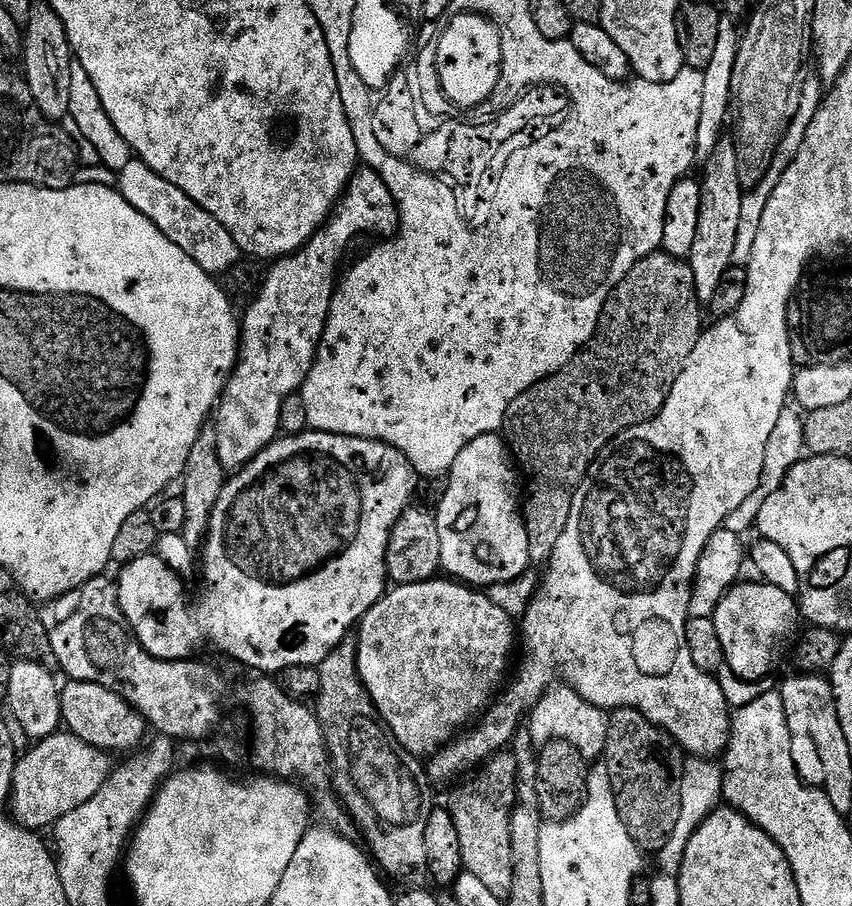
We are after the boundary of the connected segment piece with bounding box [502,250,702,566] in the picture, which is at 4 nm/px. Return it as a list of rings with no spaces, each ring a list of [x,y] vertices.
[[[663,250],[651,252],[646,258],[638,261],[634,266],[634,270],[630,270],[626,274],[626,278],[622,278],[620,285],[610,294],[610,298],[605,302],[604,309],[600,314],[600,321],[596,326],[596,332],[592,335],[591,340],[580,349],[577,355],[559,372],[555,372],[552,376],[547,376],[546,379],[540,380],[518,398],[514,398],[514,402],[504,419],[502,435],[508,441],[508,447],[512,450],[515,463],[523,469],[523,479],[524,476],[528,479],[528,496],[526,492],[522,500],[522,511],[524,514],[524,525],[528,531],[528,541],[530,542],[528,559],[533,565],[547,565],[548,559],[554,554],[554,546],[558,546],[558,538],[562,538],[562,530],[566,530],[566,522],[570,522],[570,506],[574,502],[574,494],[578,490],[580,483],[587,478],[588,470],[592,467],[592,463],[599,458],[617,436],[621,436],[623,432],[630,430],[634,426],[654,419],[662,410],[666,398],[670,398],[670,390],[674,390],[674,382],[678,382],[678,374],[682,374],[682,370],[686,366],[686,362],[690,358],[690,354],[700,337],[702,331],[700,311],[702,311],[702,305],[696,293],[694,270],[691,263],[687,259],[679,260],[674,258],[669,252]]]

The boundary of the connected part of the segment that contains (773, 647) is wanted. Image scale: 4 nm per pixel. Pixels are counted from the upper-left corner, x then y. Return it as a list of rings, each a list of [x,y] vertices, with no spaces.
[[[737,582],[733,585],[718,602],[714,619],[727,671],[732,671],[740,680],[766,679],[783,662],[784,655],[787,652],[789,655],[792,635],[802,624],[797,597],[763,582]]]

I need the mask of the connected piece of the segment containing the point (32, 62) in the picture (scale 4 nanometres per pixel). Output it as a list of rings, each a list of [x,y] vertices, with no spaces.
[[[46,2],[33,3],[30,18],[22,28],[24,43],[23,79],[28,82],[28,89],[38,106],[38,110],[47,120],[64,122],[69,119],[70,110],[70,74],[74,67],[74,57],[70,38],[66,34],[66,26],[62,26],[62,18],[54,14],[54,10]]]

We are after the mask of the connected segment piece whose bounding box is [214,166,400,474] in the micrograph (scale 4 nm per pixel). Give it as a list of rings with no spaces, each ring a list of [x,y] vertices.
[[[360,166],[350,178],[347,190],[341,196],[339,204],[333,208],[328,221],[304,243],[304,247],[290,253],[289,256],[281,256],[267,269],[264,284],[260,291],[255,293],[253,300],[256,301],[242,312],[240,357],[236,360],[236,368],[228,377],[223,397],[214,412],[218,458],[225,473],[239,472],[281,435],[280,419],[284,416],[284,403],[291,396],[295,397],[303,388],[316,361],[316,351],[320,349],[320,339],[326,330],[330,302],[336,293],[338,273],[341,271],[340,263],[344,260],[344,251],[347,250],[348,243],[359,232],[377,232],[380,238],[391,238],[399,231],[400,211],[394,194],[390,194],[386,182],[374,169]]]

